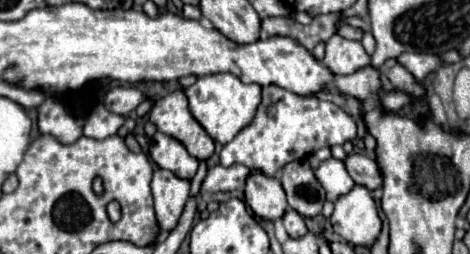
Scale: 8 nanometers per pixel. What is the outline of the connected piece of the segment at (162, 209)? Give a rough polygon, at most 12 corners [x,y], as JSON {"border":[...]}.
{"border":[[158,168],[152,194],[158,226],[178,224],[190,182]]}

